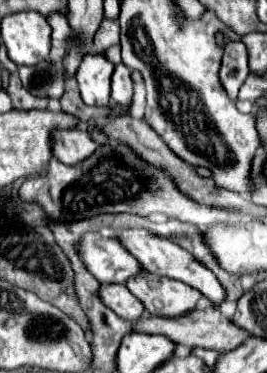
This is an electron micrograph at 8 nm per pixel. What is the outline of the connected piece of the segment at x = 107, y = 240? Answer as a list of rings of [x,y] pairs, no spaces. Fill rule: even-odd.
[[[88,233],[80,241],[80,259],[88,267],[88,271],[102,283],[126,283],[130,277],[136,277],[142,271],[142,265],[138,265],[138,259],[130,255],[130,251],[112,237],[102,237],[100,233]]]

